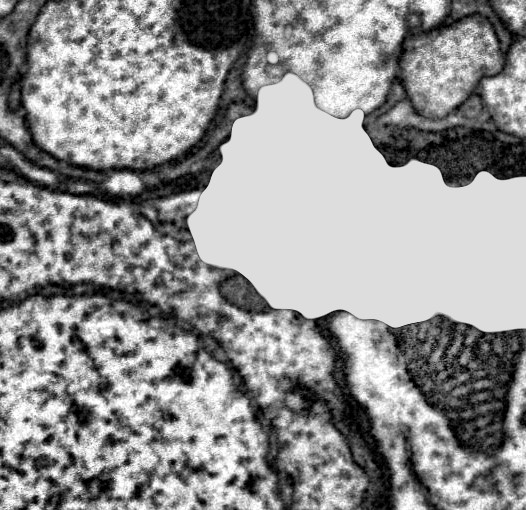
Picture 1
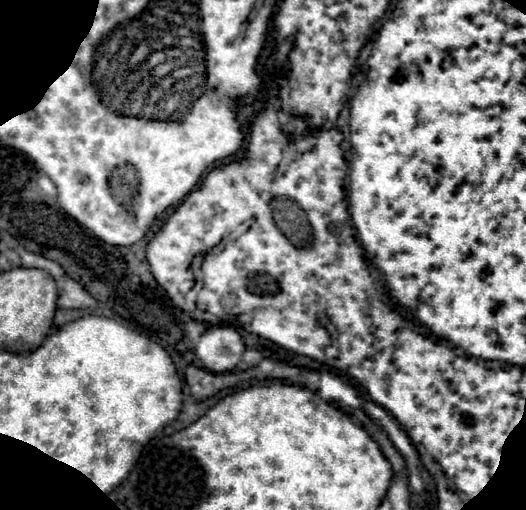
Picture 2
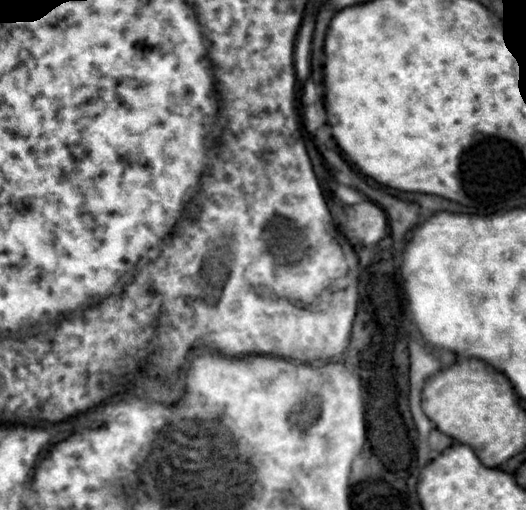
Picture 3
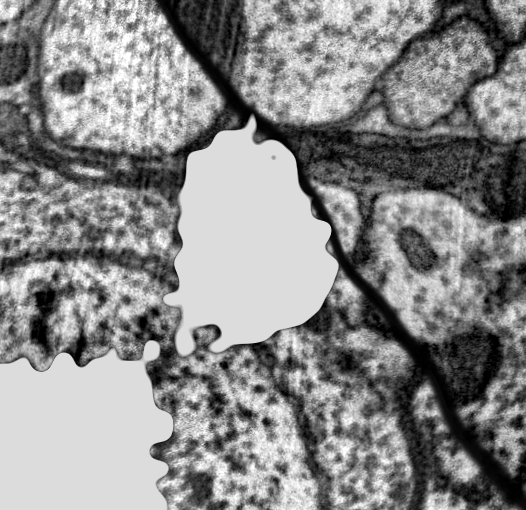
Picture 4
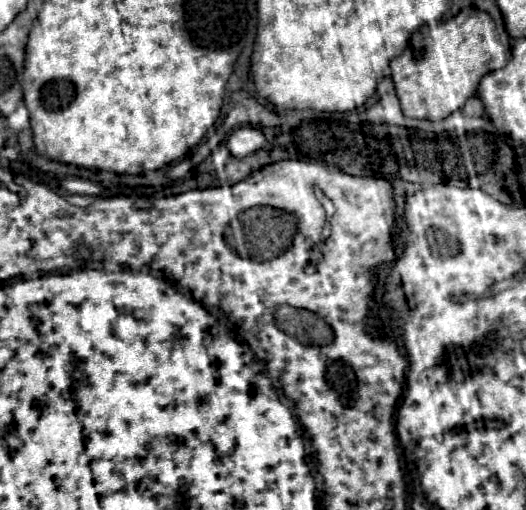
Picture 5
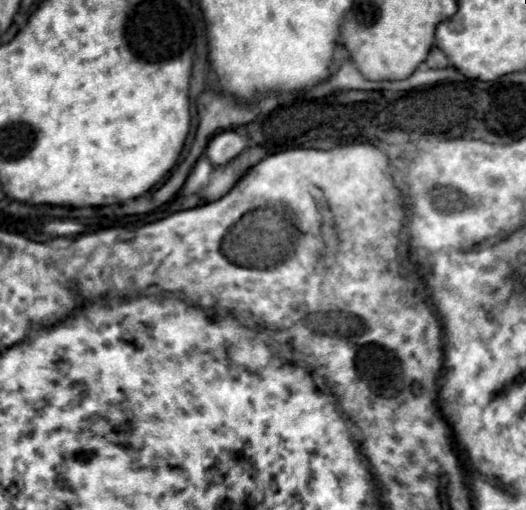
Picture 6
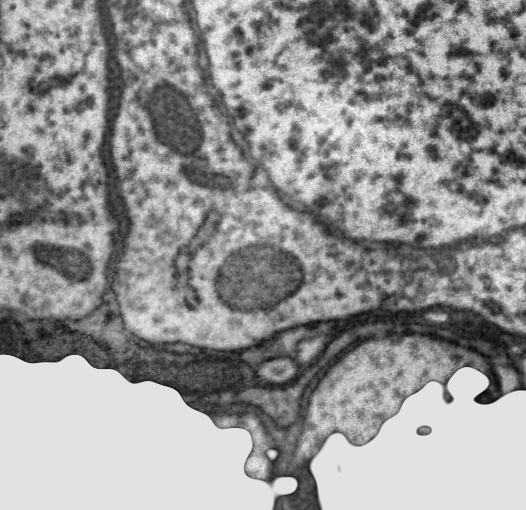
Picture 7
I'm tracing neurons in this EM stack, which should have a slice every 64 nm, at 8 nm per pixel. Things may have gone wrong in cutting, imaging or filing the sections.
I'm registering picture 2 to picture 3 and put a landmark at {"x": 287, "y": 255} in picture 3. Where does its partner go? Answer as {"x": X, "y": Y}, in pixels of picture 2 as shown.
{"x": 246, "y": 273}

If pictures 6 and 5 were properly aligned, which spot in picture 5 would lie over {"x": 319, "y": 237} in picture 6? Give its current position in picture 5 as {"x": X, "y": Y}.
{"x": 320, "y": 247}

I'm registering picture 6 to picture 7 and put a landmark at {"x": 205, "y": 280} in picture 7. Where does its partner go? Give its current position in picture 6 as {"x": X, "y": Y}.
{"x": 316, "y": 220}

